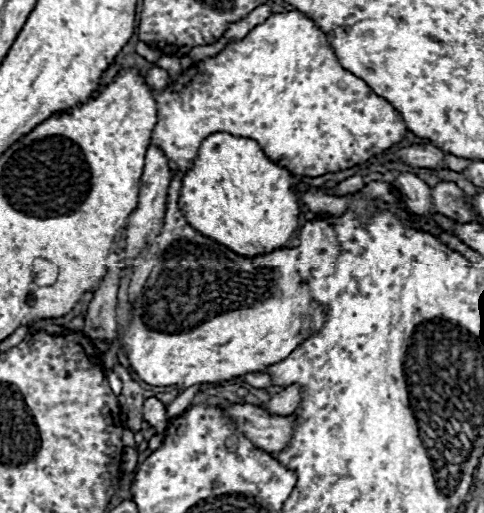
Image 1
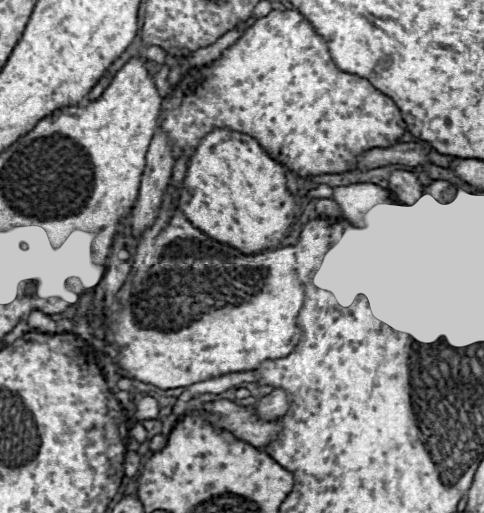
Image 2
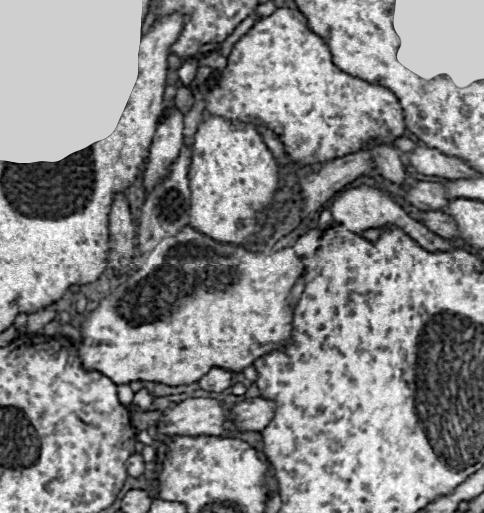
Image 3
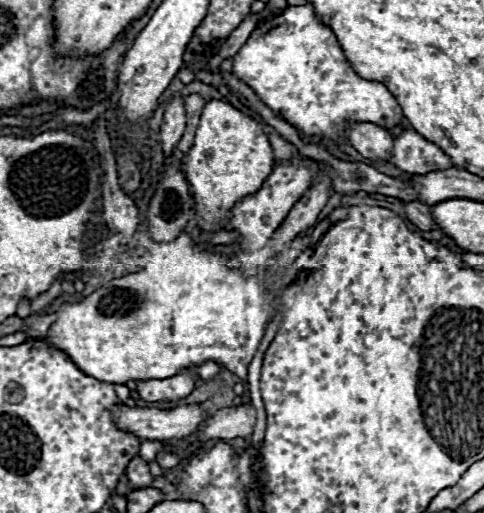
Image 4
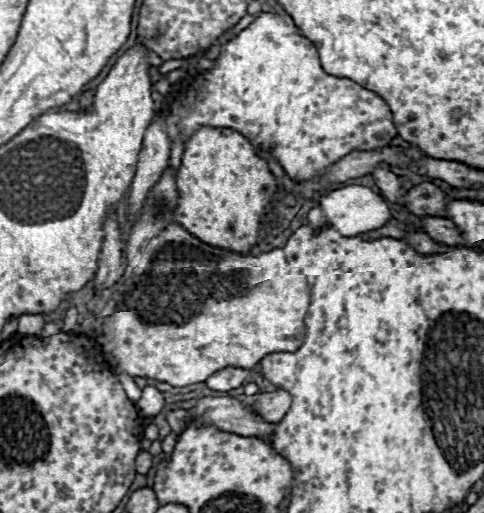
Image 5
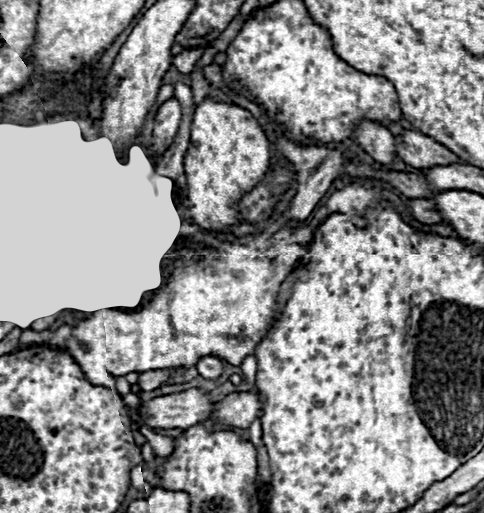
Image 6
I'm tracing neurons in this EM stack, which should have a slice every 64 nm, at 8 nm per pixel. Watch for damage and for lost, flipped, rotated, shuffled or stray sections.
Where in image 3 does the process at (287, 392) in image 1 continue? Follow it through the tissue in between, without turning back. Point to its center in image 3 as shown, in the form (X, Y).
(253, 415)

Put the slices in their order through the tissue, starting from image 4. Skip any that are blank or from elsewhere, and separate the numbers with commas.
4, 6, 3, 5, 2, 1

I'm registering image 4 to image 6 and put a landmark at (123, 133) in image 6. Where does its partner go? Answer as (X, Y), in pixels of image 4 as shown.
(126, 142)

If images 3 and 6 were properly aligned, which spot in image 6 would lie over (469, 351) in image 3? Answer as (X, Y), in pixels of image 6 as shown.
(466, 342)

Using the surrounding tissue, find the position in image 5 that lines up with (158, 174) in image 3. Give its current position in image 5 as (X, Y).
(148, 177)

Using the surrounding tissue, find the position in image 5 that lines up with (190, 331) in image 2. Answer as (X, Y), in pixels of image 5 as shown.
(200, 328)

